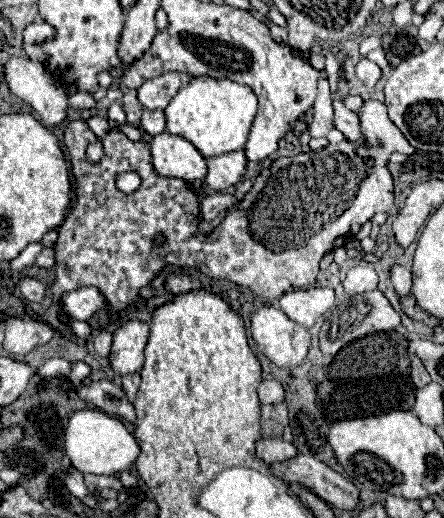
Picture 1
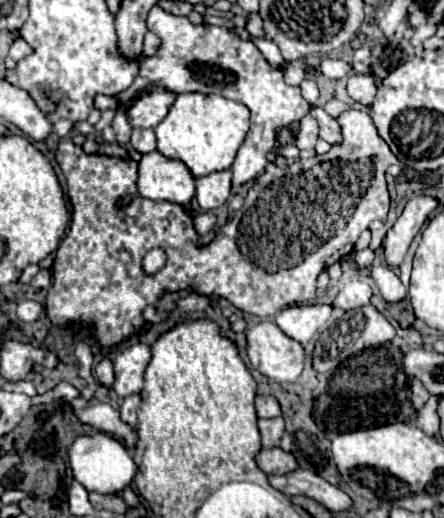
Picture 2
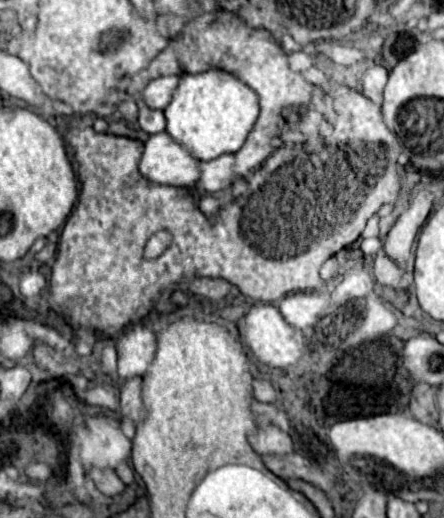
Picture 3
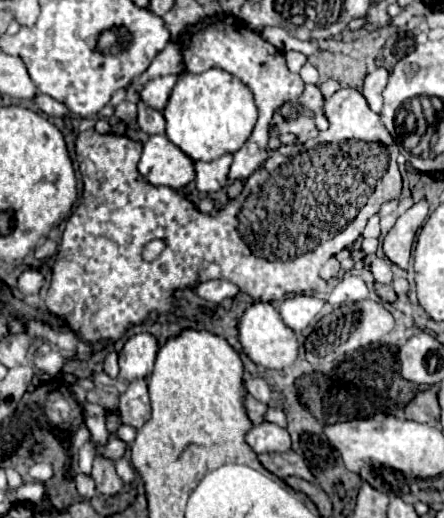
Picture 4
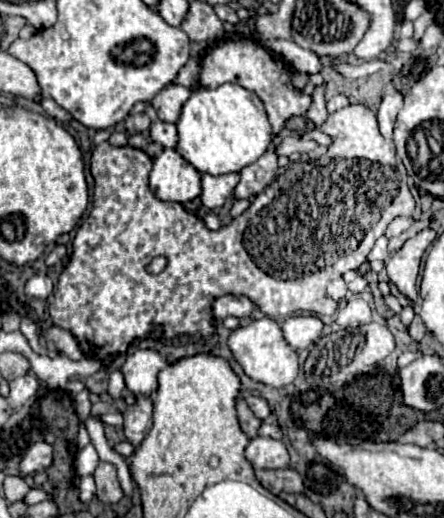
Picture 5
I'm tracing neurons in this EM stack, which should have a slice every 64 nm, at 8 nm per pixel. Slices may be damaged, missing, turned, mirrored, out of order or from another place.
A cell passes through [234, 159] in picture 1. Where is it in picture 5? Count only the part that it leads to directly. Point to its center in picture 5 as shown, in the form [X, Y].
[217, 190]

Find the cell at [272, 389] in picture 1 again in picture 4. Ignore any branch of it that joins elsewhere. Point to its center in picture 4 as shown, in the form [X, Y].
[259, 388]

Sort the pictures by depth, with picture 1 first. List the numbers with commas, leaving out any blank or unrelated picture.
1, 2, 3, 4, 5

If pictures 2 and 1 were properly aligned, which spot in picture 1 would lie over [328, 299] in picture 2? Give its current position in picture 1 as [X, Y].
[332, 286]

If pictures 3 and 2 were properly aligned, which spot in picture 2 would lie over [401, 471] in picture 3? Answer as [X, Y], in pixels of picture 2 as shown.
[403, 482]

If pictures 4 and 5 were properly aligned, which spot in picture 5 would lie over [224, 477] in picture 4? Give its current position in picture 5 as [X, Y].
[223, 492]

